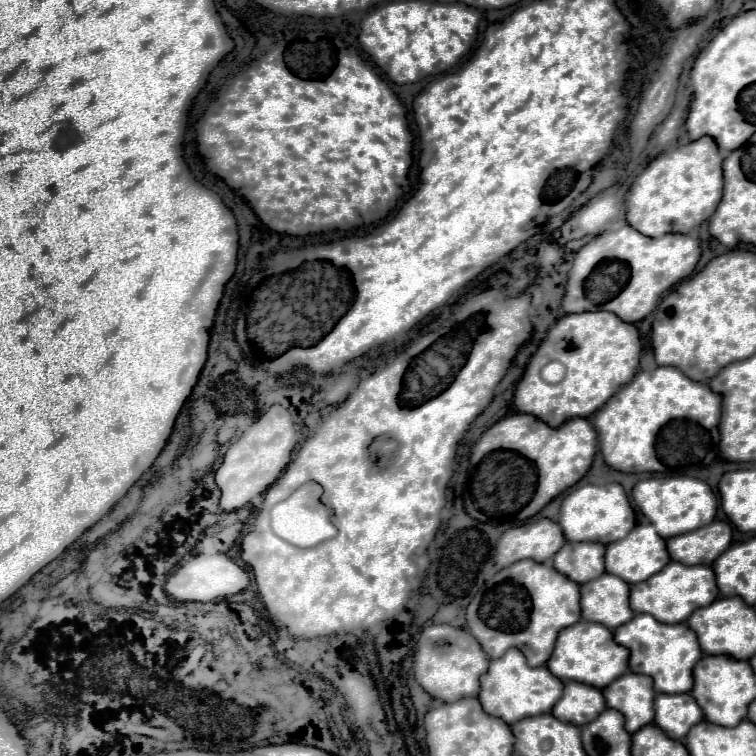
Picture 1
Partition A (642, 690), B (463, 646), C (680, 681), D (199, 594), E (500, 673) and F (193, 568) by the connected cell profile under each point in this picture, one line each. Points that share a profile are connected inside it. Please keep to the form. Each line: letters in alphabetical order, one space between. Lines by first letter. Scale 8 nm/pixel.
A
B
C
D F
E

